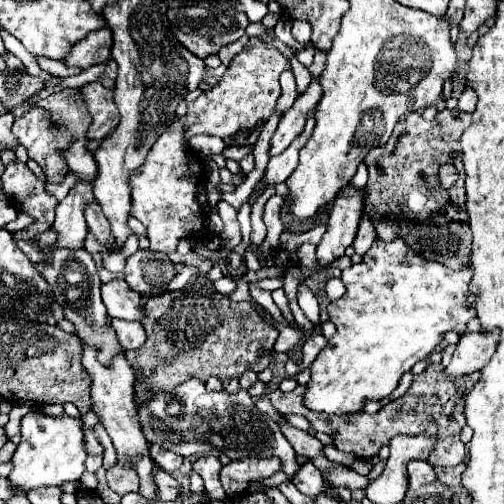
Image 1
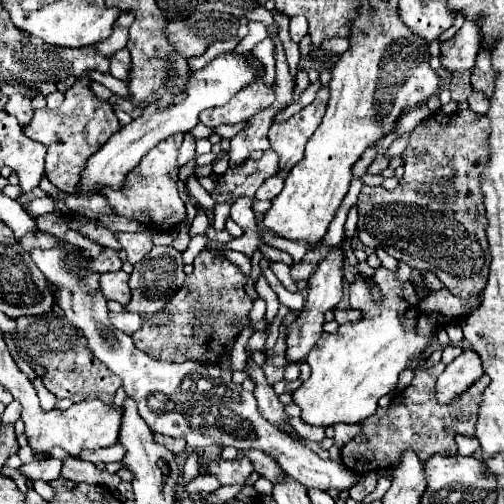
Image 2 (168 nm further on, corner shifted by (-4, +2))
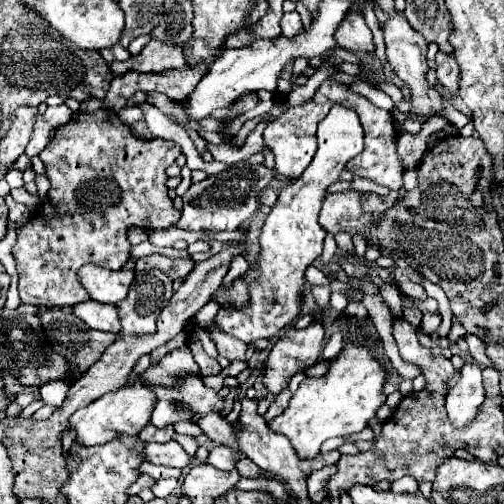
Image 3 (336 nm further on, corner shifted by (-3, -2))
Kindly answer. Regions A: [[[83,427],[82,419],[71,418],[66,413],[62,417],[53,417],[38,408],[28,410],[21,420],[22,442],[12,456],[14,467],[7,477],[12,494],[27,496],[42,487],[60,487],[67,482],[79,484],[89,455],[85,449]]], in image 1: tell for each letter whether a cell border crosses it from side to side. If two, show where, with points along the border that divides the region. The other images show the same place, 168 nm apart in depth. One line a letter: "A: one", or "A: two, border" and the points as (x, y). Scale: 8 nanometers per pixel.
A: one

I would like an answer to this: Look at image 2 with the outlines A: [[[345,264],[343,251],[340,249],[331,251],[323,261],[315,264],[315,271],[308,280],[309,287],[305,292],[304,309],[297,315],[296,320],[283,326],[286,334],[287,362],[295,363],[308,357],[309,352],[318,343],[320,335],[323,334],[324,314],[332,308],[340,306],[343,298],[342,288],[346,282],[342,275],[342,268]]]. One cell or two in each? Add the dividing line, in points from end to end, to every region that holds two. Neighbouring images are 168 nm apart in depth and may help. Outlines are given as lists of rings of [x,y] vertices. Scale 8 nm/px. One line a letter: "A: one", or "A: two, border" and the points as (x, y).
A: one

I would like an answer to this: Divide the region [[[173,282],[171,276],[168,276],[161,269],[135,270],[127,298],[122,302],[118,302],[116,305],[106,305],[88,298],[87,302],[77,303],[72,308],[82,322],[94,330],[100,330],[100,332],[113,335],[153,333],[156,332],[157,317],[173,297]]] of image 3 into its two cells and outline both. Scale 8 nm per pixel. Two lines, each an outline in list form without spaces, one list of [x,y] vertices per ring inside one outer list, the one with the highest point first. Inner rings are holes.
[[[161,269],[135,270],[127,298],[116,304],[120,335],[156,332],[157,317],[173,297],[173,282]]]
[[[87,299],[87,302],[72,306],[76,316],[87,326],[100,332],[120,335],[121,323],[119,321],[116,305],[106,305],[102,302]]]

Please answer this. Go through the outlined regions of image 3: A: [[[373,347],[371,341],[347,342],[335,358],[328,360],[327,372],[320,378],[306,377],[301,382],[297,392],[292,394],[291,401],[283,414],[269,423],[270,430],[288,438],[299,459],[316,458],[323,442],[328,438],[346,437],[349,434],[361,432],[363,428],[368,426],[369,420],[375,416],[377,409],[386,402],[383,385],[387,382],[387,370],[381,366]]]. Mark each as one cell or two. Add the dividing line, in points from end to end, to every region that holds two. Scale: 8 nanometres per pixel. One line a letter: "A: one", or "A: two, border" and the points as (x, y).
A: one

